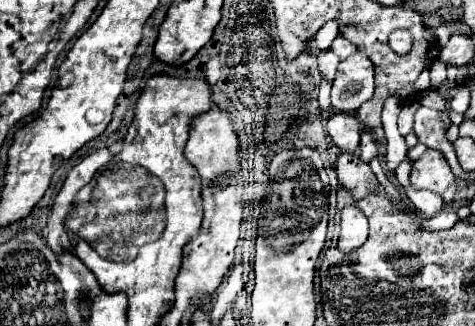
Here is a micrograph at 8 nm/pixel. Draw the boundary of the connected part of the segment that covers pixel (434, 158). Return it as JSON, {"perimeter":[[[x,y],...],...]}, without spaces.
{"perimeter":[[[427,150],[419,160],[413,162],[411,180],[413,180],[413,188],[431,190],[439,194],[445,202],[451,202],[457,192],[455,176],[445,156],[437,150]]]}

